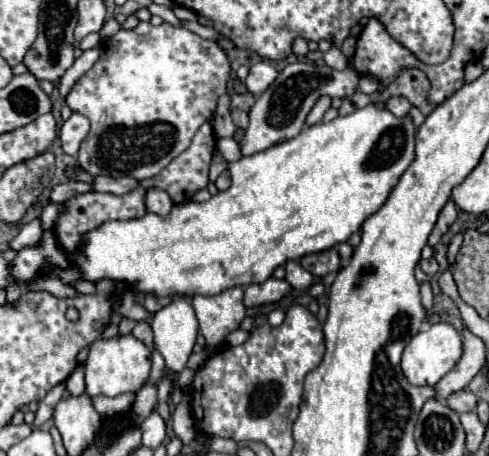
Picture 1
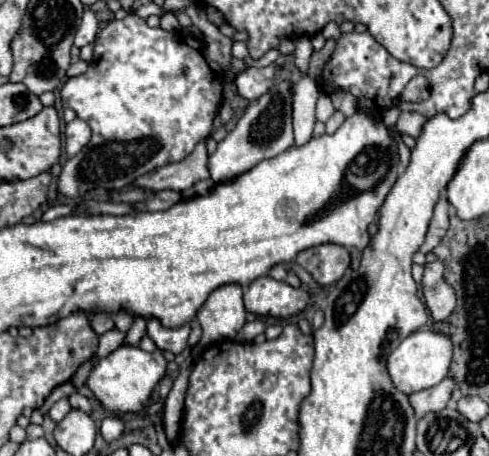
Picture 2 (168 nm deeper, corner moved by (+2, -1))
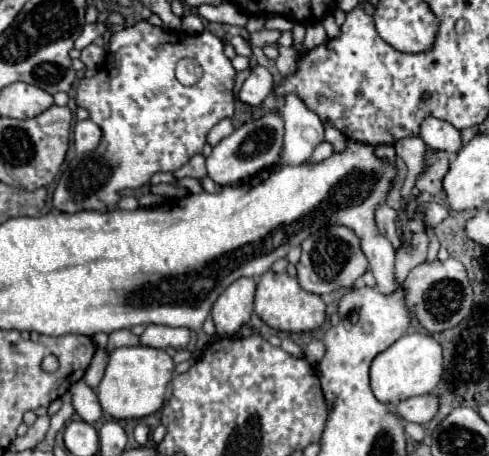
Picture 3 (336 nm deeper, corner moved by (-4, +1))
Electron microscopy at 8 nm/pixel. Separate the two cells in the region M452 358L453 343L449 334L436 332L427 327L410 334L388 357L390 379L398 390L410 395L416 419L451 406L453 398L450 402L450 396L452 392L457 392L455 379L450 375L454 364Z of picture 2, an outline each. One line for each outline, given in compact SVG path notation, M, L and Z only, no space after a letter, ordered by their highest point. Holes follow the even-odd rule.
M429 328L418 329L405 338L390 354L387 361L390 379L398 390L404 394L412 395L420 390L437 386L452 372L453 343L449 334L436 332Z
M451 375L444 378L437 386L414 392L410 395L410 403L414 407L415 418L419 419L425 414L438 412L451 406L453 402L453 398L450 402L452 392L456 393L457 390L455 379Z

